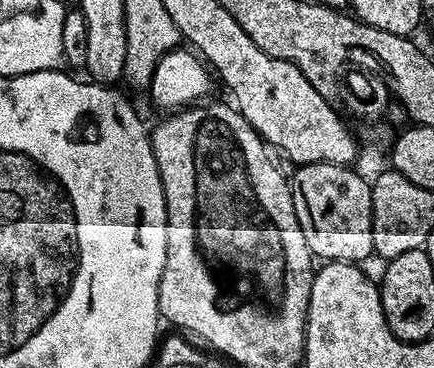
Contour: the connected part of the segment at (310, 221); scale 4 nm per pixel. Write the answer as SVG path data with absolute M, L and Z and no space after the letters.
M330 161L298 165L292 170L294 173L293 177L291 173L291 188L295 219L299 219L299 227L303 231L303 239L307 239L309 252L322 262L365 263L361 261L374 256L371 239L373 187L355 170L356 168L336 165Z

